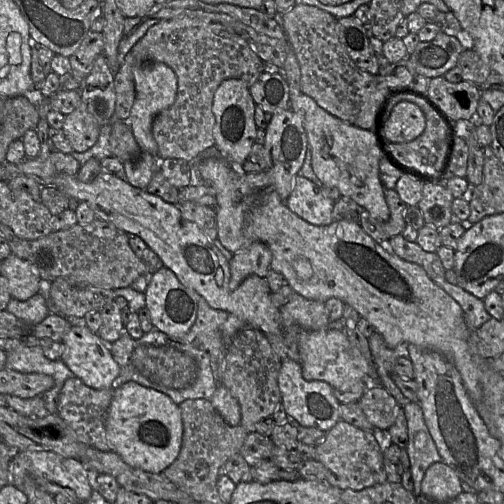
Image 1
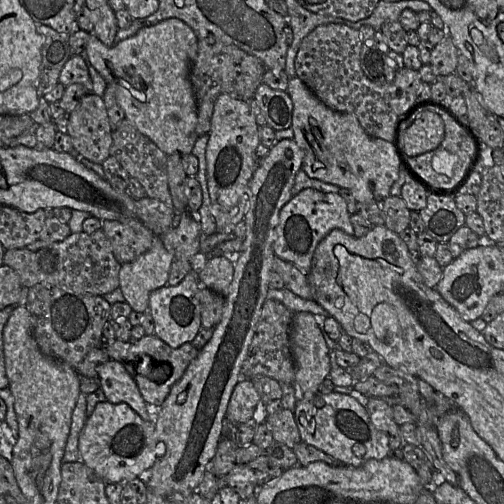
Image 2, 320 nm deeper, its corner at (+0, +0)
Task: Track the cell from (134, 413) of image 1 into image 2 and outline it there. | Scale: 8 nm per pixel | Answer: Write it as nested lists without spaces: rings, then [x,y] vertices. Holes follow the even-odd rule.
[[[103,401],[96,405],[79,436],[81,461],[105,483],[123,483],[128,479],[144,477],[154,465],[156,455],[154,421],[141,418],[128,404]]]

